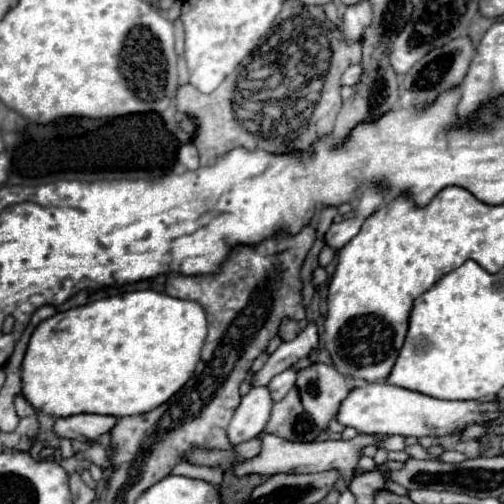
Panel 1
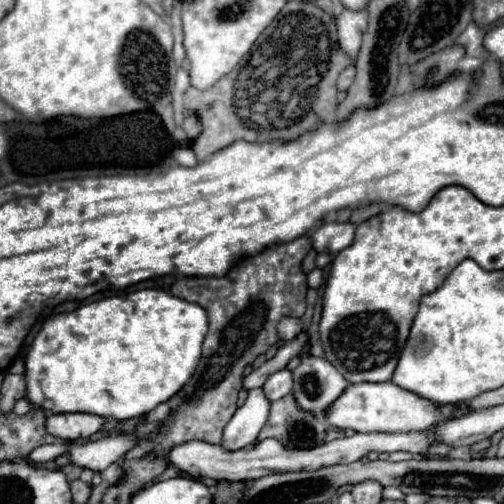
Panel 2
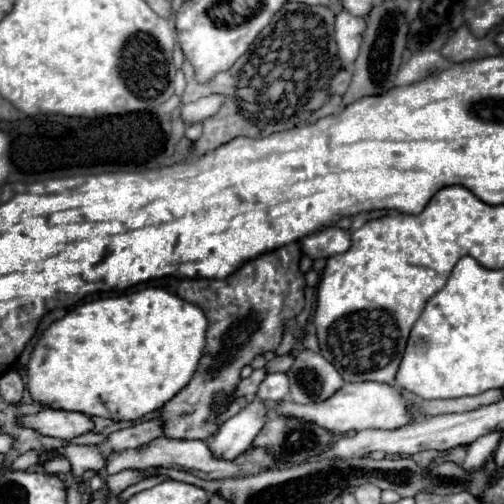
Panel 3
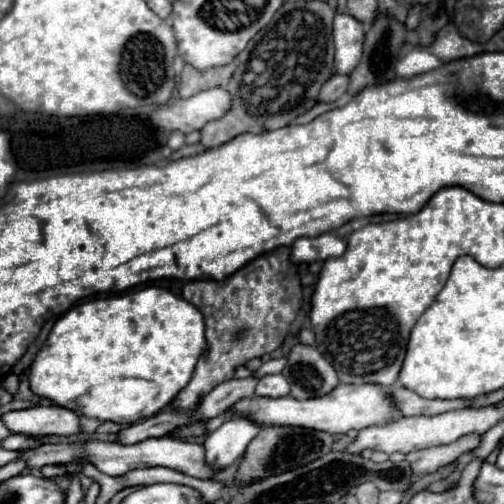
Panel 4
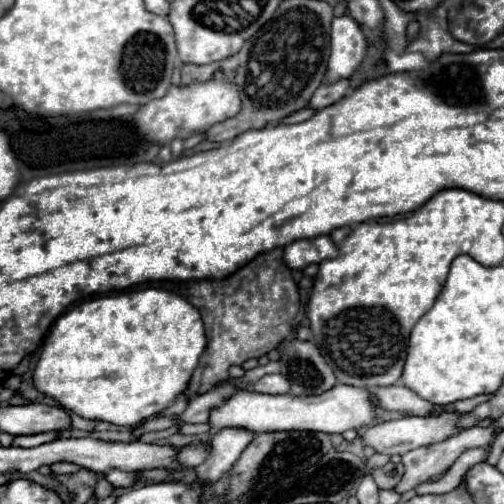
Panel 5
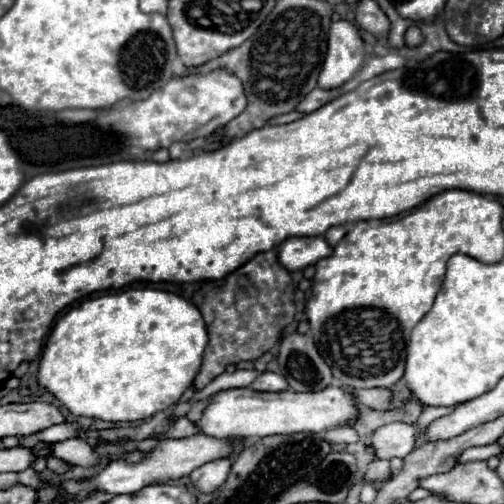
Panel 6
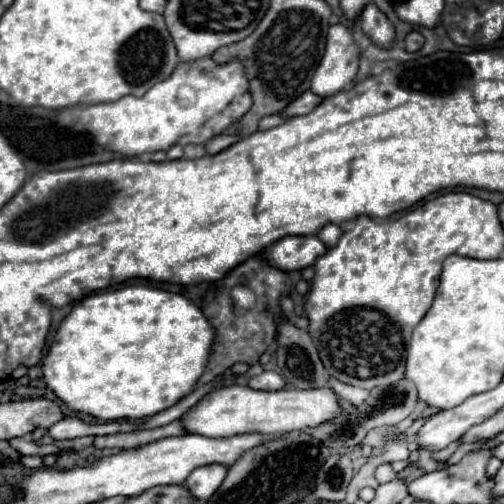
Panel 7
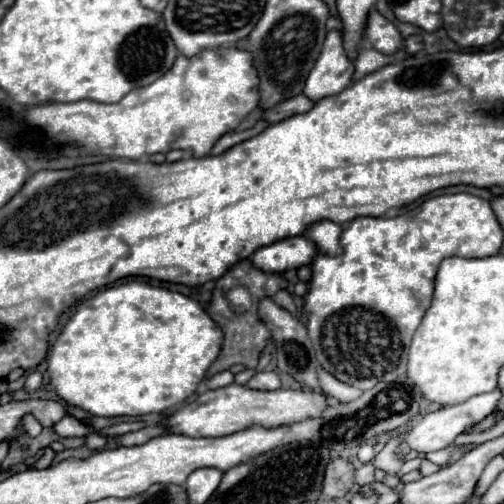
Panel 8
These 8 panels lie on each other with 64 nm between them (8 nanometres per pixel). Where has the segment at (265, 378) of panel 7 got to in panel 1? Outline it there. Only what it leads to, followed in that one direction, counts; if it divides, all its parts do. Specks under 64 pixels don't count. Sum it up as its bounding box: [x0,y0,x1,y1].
[268,368,296,402]

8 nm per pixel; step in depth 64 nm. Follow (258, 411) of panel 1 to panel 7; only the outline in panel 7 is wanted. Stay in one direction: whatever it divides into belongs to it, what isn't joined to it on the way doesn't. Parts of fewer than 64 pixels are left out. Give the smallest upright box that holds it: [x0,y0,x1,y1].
[186,464,226,500]

